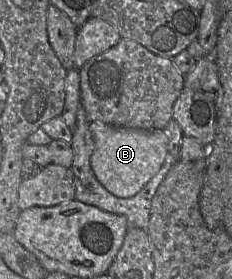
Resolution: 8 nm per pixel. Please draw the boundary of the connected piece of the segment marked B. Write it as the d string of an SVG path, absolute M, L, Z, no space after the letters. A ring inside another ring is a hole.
M90 121L89 129L94 142L91 169L97 181L116 197L128 198L137 194L166 159L168 135L165 129L126 128L101 121Z

